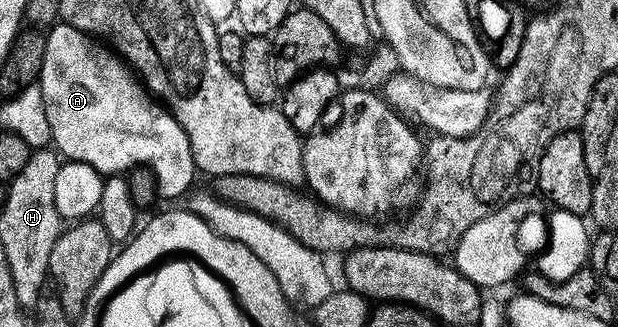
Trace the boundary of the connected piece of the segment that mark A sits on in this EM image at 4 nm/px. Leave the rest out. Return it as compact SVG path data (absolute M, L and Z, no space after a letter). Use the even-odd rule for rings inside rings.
M57 22L46 33L44 66L38 84L44 95L51 142L63 158L88 164L103 175L125 175L138 165L147 166L154 173L161 200L184 197L193 188L198 172L187 133L169 109L155 100L134 71L107 46L66 22ZM157 145L174 145L174 152L170 149L153 152Z

